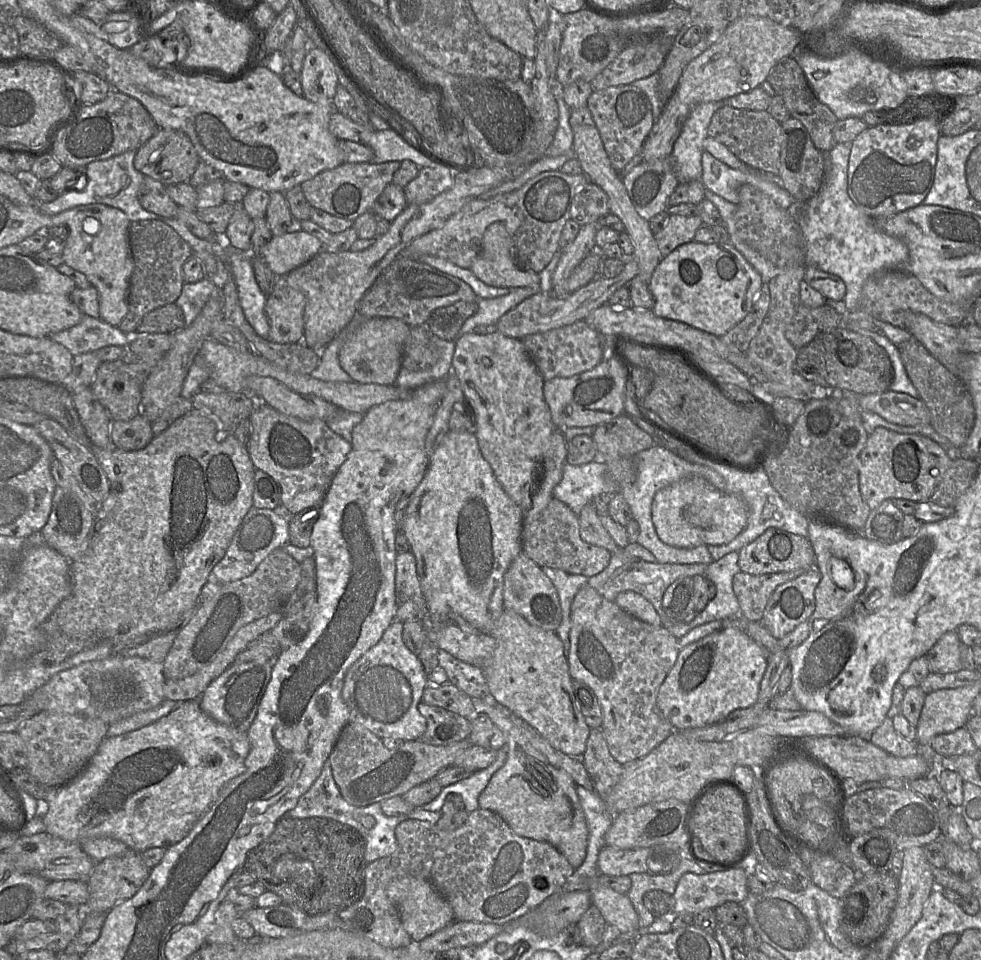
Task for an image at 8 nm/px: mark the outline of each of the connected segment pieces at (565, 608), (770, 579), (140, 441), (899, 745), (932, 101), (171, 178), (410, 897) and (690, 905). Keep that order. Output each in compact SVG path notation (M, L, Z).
M550 567L541 568L543 573L554 584L558 593L562 610L562 620L555 633L563 642L564 652L568 659L571 629L571 605L580 588L588 583L588 577L580 574L570 574L563 570Z
M809 569L762 575L751 575L742 571L735 574L733 590L743 615L750 621L761 622L766 604L774 590L806 570Z
M141 414L130 420L112 421L110 426L112 446L124 451L144 448L154 437L151 426L151 422Z
M888 717L869 735L868 740L895 757L905 758L921 752L917 741L908 740L897 732Z
M939 92L907 96L897 107L885 110L887 124L907 125L920 120L940 121L956 106L956 96Z
M163 129L158 131L136 153L135 168L165 186L188 182L200 162L199 155L189 138L181 130Z
M414 876L392 880L386 887L388 899L398 909L403 928L413 941L421 941L455 921L448 901L428 881Z
M749 867L735 868L730 870L721 870L703 875L693 873L684 874L673 894L674 906L672 912L679 914L696 915L705 909L715 909L725 902L742 903L749 893L747 879Z

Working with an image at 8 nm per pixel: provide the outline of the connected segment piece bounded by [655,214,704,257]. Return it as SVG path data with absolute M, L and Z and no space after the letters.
M670 215L665 228L655 234L662 257L666 257L682 244L694 241L696 231L703 224L700 216Z

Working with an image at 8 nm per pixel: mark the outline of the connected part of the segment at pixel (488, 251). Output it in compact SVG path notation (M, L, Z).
M495 222L486 229L482 249L469 269L480 281L492 287L540 285L538 273L522 269L514 261L512 238L500 222Z

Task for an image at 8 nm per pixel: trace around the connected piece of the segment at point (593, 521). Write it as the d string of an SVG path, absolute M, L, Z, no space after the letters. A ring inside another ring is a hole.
M593 503L586 504L578 515L580 536L592 545L600 546L610 553L619 549L618 545L603 527Z

